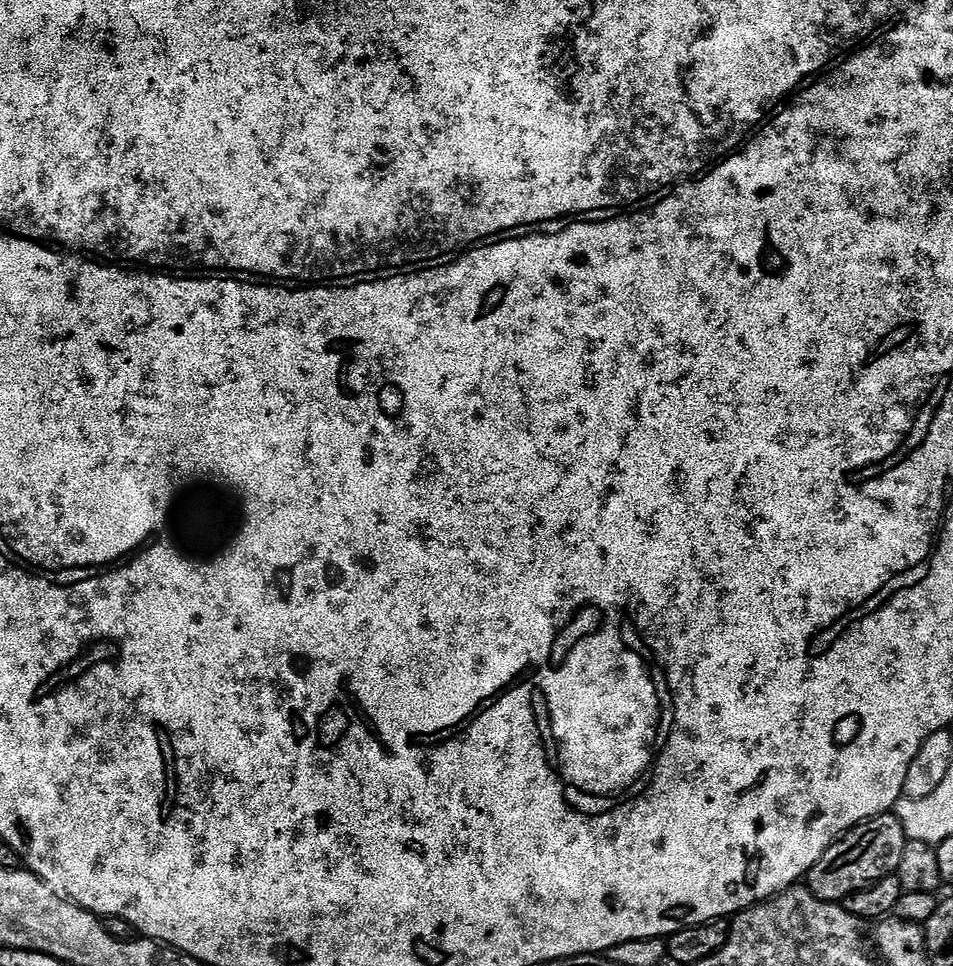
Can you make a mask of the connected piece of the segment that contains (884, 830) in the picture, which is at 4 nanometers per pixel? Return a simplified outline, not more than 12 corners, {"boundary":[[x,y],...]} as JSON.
{"boundary":[[894,814],[851,828],[808,871],[819,900],[895,874],[908,842]]}

